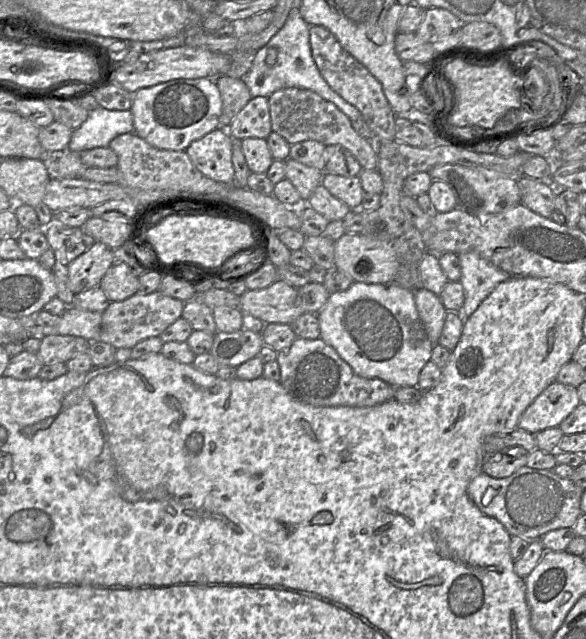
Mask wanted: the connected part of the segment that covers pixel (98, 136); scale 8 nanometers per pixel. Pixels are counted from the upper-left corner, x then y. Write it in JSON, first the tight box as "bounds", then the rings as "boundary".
{"bounds":[68,106,134,152],"boundary":[[[101,106],[89,112],[85,122],[73,130],[68,150],[82,152],[98,147],[108,147],[118,135],[134,132],[130,110],[107,110]]]}

